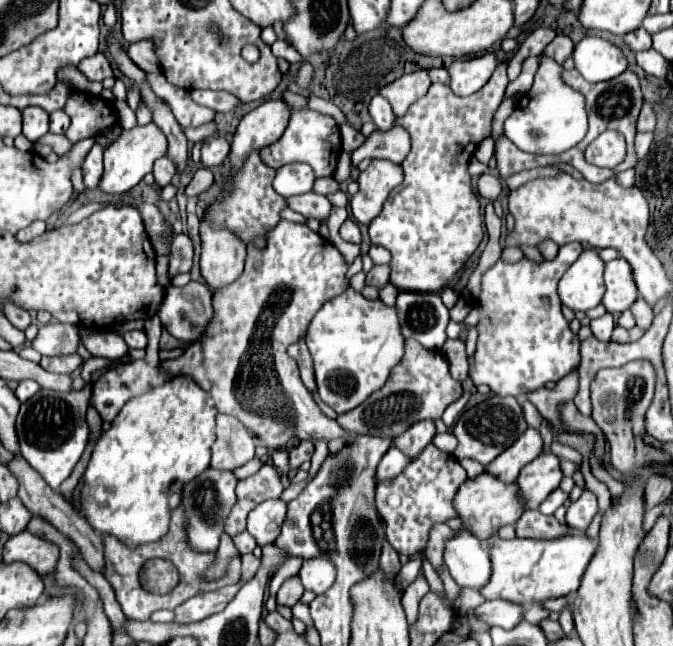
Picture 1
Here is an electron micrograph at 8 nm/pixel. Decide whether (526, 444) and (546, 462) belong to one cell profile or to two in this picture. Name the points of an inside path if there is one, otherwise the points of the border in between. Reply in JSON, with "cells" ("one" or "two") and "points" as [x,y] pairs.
{"cells":"two","points":[[516,482],[521,469],[524,469],[527,463],[536,459],[545,451]]}

